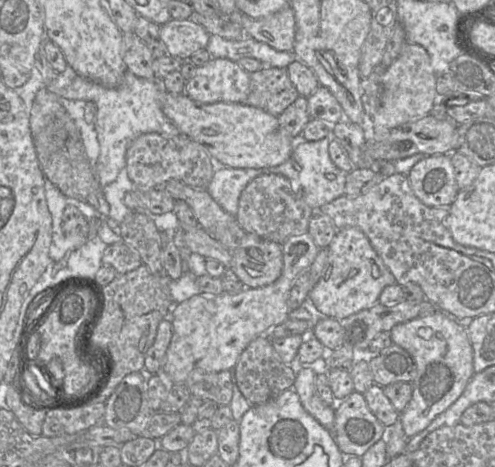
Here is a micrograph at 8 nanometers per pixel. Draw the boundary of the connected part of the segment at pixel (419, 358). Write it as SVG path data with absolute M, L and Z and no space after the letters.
M437 310L391 329L392 342L405 349L416 366L412 399L400 414L400 423L407 438L423 431L439 414L448 409L461 396L473 377L473 348L466 323Z

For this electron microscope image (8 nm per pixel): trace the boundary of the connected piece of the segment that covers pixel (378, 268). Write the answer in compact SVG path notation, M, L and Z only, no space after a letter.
M357 227L338 230L328 246L328 258L319 281L309 292L311 309L317 316L343 320L374 306L386 286L396 283L391 271Z

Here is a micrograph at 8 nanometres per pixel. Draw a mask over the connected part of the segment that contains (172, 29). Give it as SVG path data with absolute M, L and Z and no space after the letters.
M171 18L160 26L159 39L164 42L171 56L187 62L192 55L206 49L210 36L195 18Z

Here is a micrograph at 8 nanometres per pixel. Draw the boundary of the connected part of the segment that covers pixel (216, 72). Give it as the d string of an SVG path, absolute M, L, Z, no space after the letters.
M211 58L197 67L185 88L188 97L203 104L245 103L249 91L250 74L227 58Z

